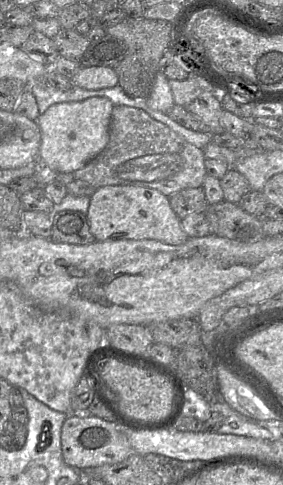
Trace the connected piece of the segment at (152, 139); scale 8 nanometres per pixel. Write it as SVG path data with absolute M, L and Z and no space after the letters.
M125 105L113 108L106 148L73 174L75 180L84 180L95 187L144 186L157 189L167 197L186 188L201 187L207 175L202 149L187 142L145 111Z

